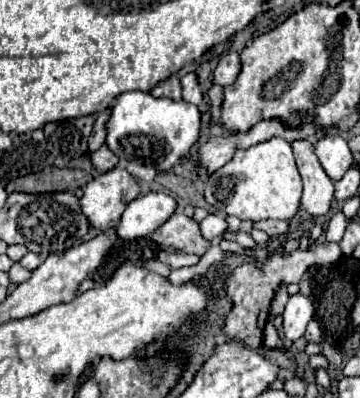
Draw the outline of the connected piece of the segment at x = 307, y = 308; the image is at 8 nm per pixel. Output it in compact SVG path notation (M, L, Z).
M292 295L286 303L286 309L282 313L284 317L284 325L282 325L282 331L284 335L290 339L290 341L296 341L304 335L306 331L306 325L308 321L312 319L314 315L314 307L312 307L312 301L304 295Z

